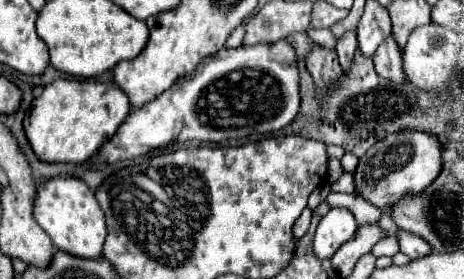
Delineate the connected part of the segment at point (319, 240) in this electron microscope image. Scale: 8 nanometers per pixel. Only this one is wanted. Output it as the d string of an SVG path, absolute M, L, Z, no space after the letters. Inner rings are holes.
M330 208L330 212L320 220L314 234L314 254L320 260L332 258L332 254L356 234L358 224L346 208Z

